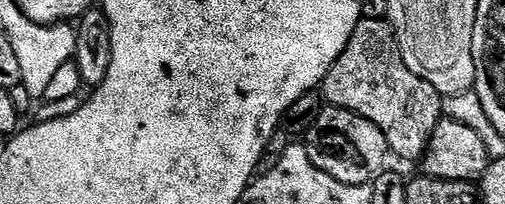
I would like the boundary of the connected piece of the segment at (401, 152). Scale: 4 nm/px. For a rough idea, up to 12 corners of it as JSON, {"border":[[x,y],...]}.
{"border":[[361,18],[322,95],[423,160],[442,97],[391,23]]}

